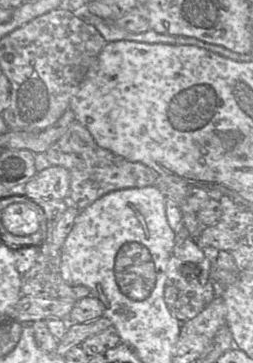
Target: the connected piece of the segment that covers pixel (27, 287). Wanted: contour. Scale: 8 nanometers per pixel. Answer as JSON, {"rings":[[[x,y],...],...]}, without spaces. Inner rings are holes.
{"rings":[[[53,244],[37,246],[34,265],[21,277],[21,292],[25,296],[42,298],[71,298],[78,301],[90,296],[84,285],[68,285],[61,275],[61,251]]]}

